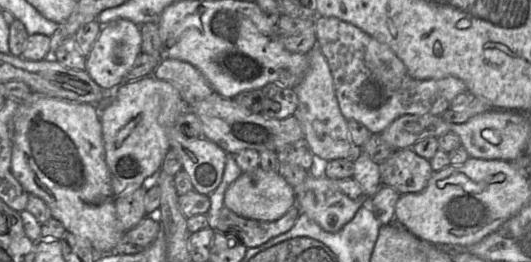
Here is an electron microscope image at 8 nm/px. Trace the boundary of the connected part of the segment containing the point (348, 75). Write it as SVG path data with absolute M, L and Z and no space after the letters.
M317 16L317 47L323 53L332 77L343 116L363 124L371 134L383 132L394 120L404 115L440 116L451 107L454 98L467 91L467 85L459 78L416 80L412 78L401 59L384 43L371 37L355 25L335 17Z

